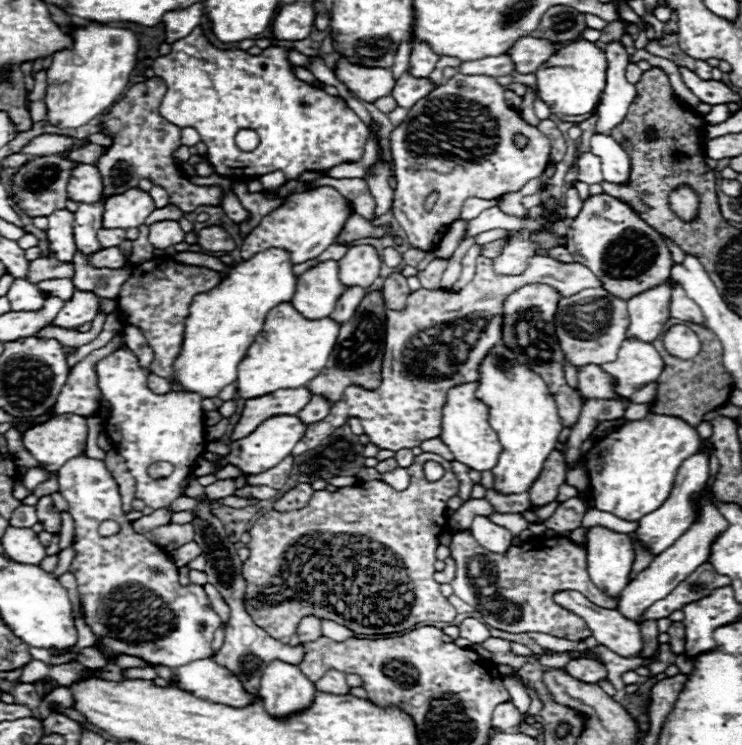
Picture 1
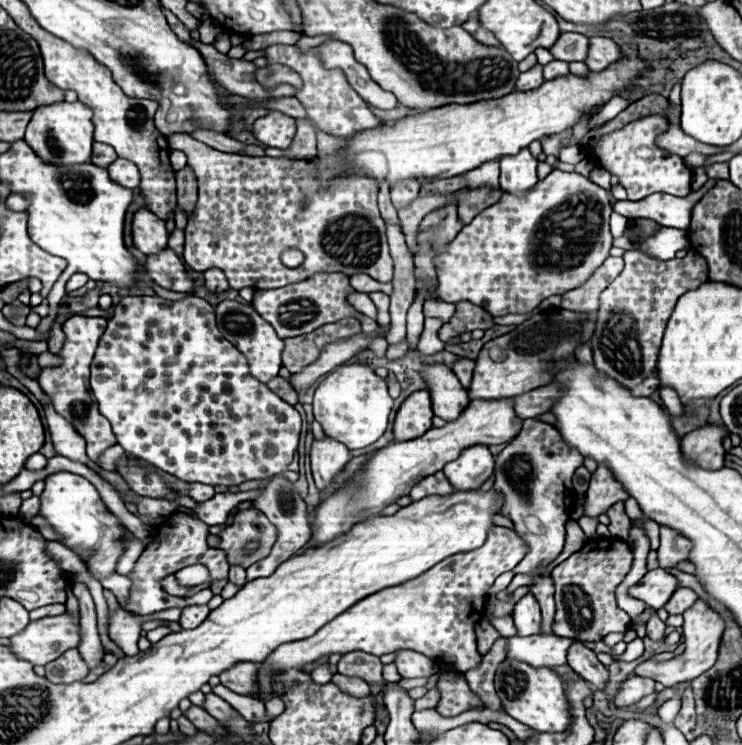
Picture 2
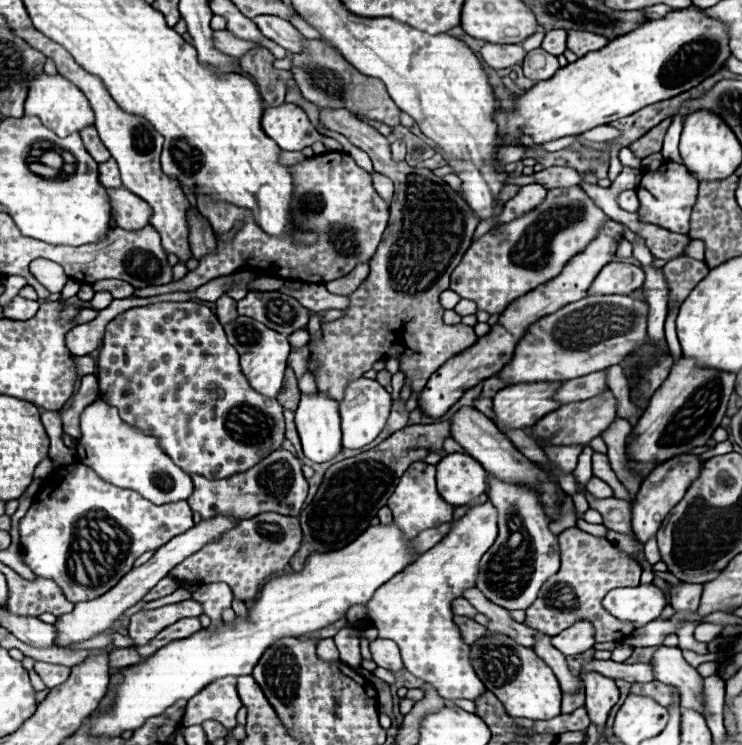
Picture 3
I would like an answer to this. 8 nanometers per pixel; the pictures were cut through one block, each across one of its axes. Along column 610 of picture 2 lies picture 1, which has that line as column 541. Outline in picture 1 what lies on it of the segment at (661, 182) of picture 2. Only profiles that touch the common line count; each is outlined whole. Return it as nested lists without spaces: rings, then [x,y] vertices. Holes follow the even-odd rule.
[[[456,74],[450,80],[446,80],[440,88],[430,92],[430,96],[418,100],[418,104],[410,108],[406,120],[392,132],[390,150],[392,150],[394,170],[396,170],[392,214],[414,248],[434,250],[442,240],[446,226],[450,226],[452,220],[460,214],[462,200],[466,198],[496,200],[504,194],[518,192],[528,180],[538,178],[546,170],[550,162],[548,160],[550,140],[536,126],[530,126],[528,122],[524,122],[518,112],[510,110],[510,116],[500,114],[494,100],[504,100],[504,86],[498,84],[496,78]],[[516,132],[522,132],[524,136],[528,136],[528,146],[524,150],[516,148],[512,142],[512,136]],[[432,190],[438,192],[438,200],[432,212],[426,212],[424,200]]]

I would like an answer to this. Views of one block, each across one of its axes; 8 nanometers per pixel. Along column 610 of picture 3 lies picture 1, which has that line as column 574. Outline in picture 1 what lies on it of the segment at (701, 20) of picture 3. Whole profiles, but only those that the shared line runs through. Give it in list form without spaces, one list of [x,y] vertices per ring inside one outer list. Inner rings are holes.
[[[582,38],[574,40],[570,44],[560,46],[556,56],[550,56],[550,60],[546,60],[542,68],[538,68],[536,72],[538,96],[550,106],[550,112],[556,114],[558,118],[566,122],[582,122],[592,116],[600,102],[606,84],[606,70],[608,60],[604,50]]]

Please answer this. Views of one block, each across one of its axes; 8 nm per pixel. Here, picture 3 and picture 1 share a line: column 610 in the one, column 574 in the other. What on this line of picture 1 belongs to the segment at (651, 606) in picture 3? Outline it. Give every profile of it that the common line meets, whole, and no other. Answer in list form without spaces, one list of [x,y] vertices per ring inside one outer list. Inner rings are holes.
[[[574,590],[558,592],[554,594],[554,600],[562,604],[562,608],[580,616],[592,630],[592,636],[598,640],[598,644],[624,658],[634,658],[640,654],[640,626],[632,620],[626,620],[618,610],[598,608],[596,604],[586,600],[586,596],[580,596],[580,592]]]

